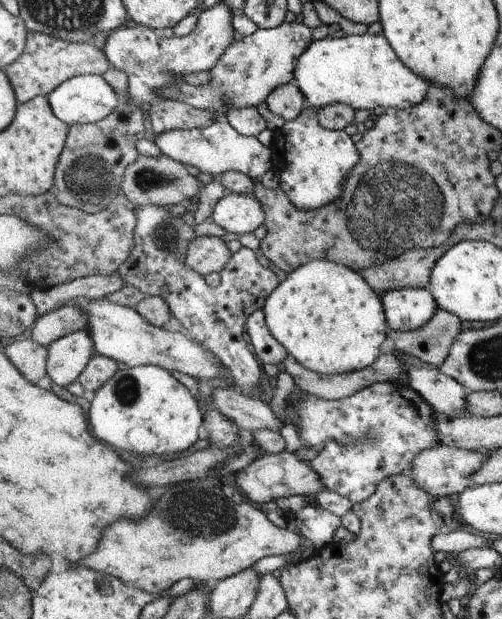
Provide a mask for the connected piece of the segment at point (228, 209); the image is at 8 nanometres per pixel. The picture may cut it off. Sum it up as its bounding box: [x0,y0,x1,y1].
[211,193,265,234]

